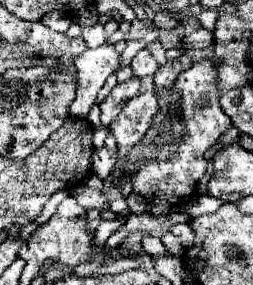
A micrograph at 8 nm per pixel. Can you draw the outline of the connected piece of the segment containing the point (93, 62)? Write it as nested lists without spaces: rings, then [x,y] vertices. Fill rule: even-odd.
[[[101,45],[97,49],[83,51],[83,55],[77,55],[73,63],[77,67],[79,87],[77,97],[69,107],[69,115],[85,119],[97,97],[97,91],[103,87],[105,79],[117,69],[119,53],[111,45]]]

